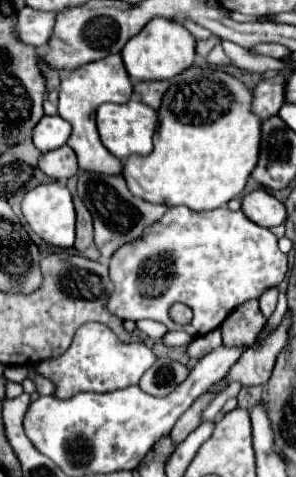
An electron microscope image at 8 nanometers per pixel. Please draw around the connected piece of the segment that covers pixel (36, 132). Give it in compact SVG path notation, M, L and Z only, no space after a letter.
M45 115L33 129L33 145L41 153L47 153L65 145L69 135L71 135L71 125L65 119L61 119L59 115L53 117Z

